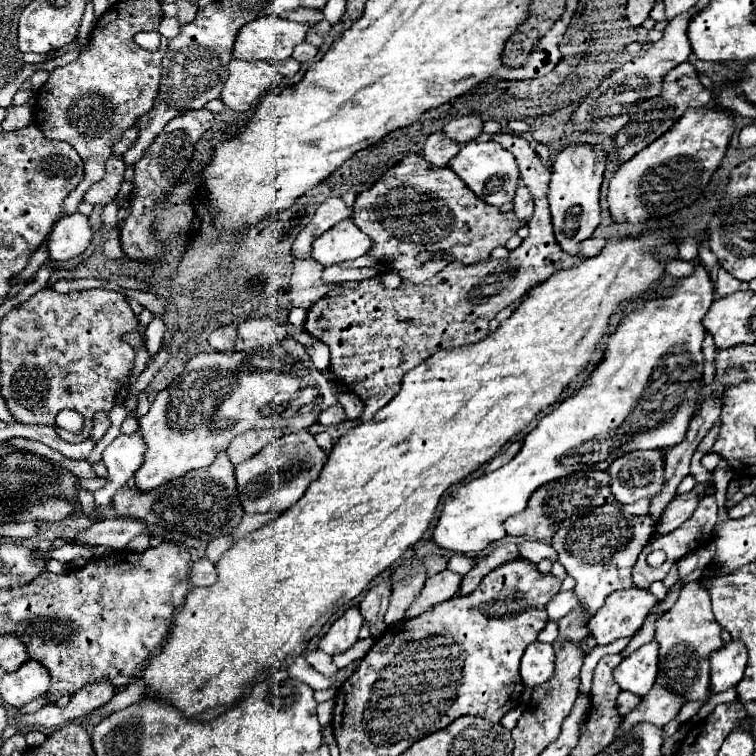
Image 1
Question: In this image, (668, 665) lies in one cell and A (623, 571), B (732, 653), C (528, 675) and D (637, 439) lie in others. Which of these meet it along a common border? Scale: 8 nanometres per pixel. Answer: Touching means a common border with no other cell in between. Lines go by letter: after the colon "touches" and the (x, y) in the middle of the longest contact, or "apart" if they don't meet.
A: apart
B: touches (710, 666)
C: apart
D: apart

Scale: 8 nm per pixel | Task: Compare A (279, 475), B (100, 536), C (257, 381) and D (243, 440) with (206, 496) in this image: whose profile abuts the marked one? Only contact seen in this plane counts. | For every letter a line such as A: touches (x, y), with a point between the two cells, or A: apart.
A: touches (237, 491)
B: touches (133, 518)
C: touches (180, 476)
D: touches (229, 458)

